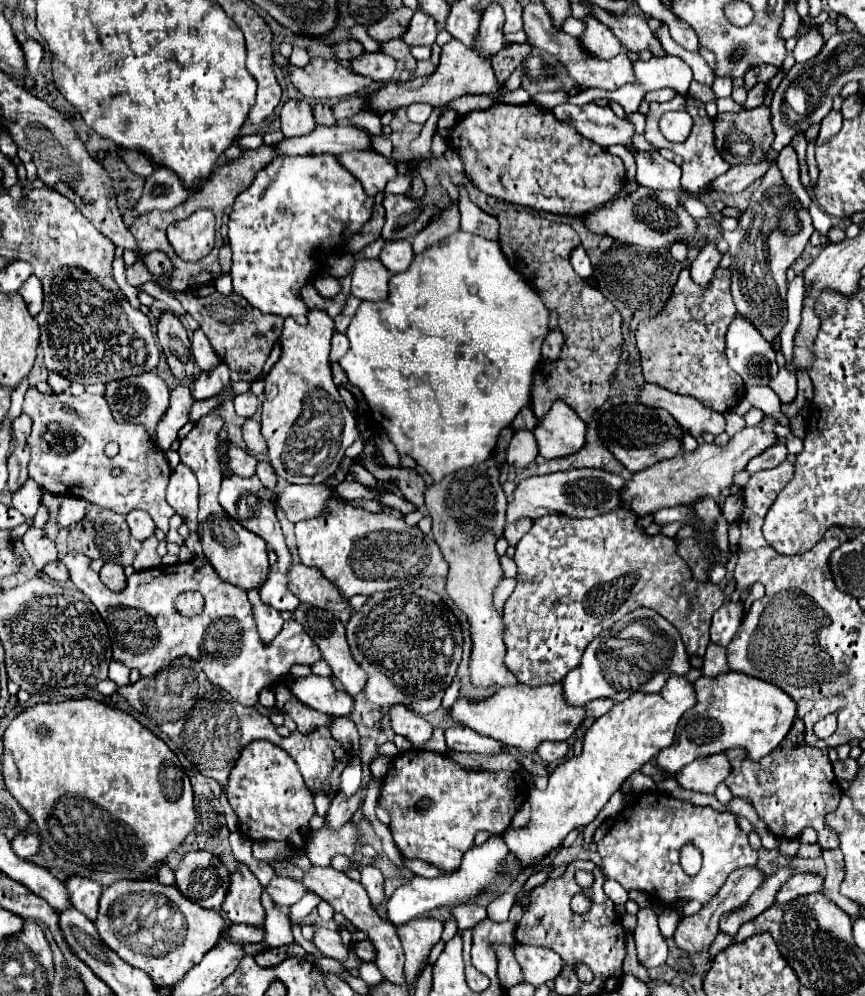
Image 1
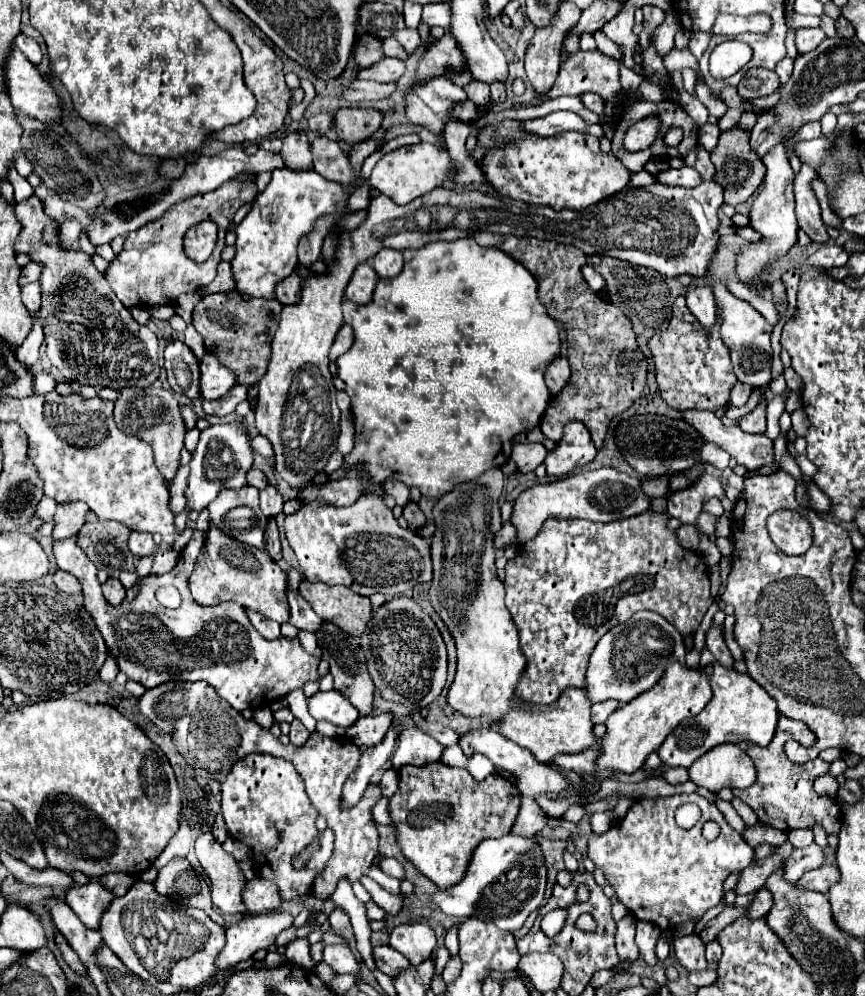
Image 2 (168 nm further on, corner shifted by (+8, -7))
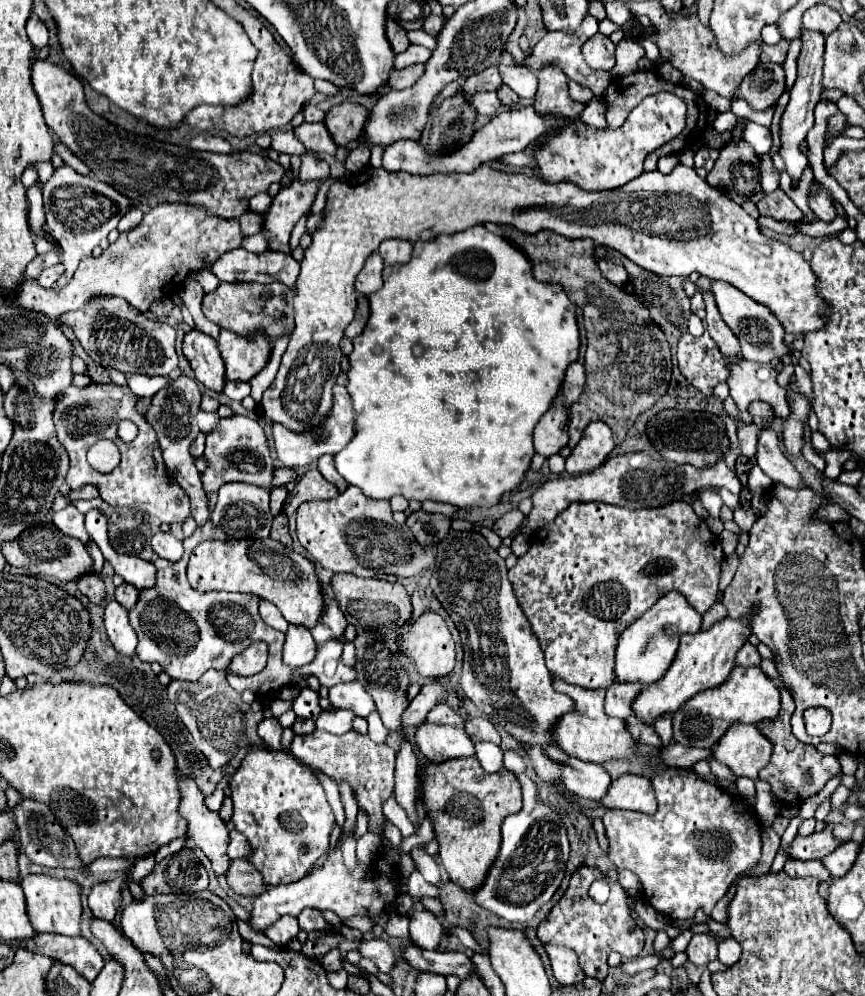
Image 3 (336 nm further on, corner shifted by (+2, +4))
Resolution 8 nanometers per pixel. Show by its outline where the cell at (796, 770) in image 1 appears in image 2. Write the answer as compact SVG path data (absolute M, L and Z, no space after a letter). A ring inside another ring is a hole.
M780 715L774 739L766 747L760 747L760 745L750 743L750 741L740 743L740 749L746 751L752 757L752 761L756 765L756 771L758 771L758 777L756 777L756 783L748 789L734 789L734 795L740 797L746 805L750 805L754 809L754 813L758 815L760 823L764 823L768 827L782 829L782 831L792 831L792 829L800 829L800 827L802 829L812 829L812 825L820 821L824 825L824 829L828 831L828 835L838 833L840 827L842 827L840 803L836 799L820 797L812 787L816 777L824 775L828 771L828 763L824 763L822 759L814 759L814 761L808 761L804 765L792 763L784 755L784 743L788 739L802 741L802 743L812 743L814 733L802 721L794 721L794 719L788 719L788 717Z

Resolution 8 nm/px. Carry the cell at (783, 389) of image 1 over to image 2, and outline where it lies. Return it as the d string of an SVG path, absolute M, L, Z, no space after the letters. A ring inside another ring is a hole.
M794 411L792 413L792 429L796 431L796 435L804 437L806 431L808 431L808 427L810 427L810 421L808 421L806 413L804 411Z

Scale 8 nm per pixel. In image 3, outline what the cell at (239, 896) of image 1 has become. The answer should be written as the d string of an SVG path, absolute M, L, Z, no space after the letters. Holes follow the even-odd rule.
M180 780L180 814L188 820L188 838L208 856L216 876L226 876L230 868L230 856L226 854L230 834L218 812L210 812L204 806L204 794L194 780Z

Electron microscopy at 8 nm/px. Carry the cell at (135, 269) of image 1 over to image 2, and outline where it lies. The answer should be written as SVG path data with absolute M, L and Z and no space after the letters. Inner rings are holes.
M238 179L222 183L216 191L204 193L204 195L194 195L190 199L184 199L176 205L172 205L158 221L150 221L138 231L132 231L126 241L122 251L110 261L104 277L110 283L112 291L116 297L124 303L124 307L156 307L156 305L168 305L174 303L182 293L194 293L200 287L208 285L216 277L216 267L222 249L226 247L224 235L226 229L230 227L234 213L244 205L250 203L258 195L256 183L242 183ZM202 221L214 221L220 227L220 241L210 259L204 263L192 261L184 253L184 235L190 227L202 223Z

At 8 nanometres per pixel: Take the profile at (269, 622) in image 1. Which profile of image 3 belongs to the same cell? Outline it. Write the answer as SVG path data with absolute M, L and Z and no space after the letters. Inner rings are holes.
M260 600L260 616L268 626L272 626L272 628L276 628L280 632L286 632L288 624L286 624L284 616L278 612L278 608L274 604L270 604L266 600Z

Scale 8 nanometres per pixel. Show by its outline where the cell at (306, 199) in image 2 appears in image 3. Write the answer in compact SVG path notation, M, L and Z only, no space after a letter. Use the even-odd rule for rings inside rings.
M290 156L290 170L294 180L290 186L282 186L274 196L270 208L262 214L262 234L268 240L268 250L290 252L290 234L302 216L312 208L320 184L302 184L298 180L296 156Z

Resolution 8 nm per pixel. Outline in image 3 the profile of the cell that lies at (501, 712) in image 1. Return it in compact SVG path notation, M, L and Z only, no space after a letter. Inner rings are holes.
M554 682L554 688L574 700L574 710L570 710L558 724L552 728L552 740L558 748L562 748L566 754L576 756L580 760L588 762L604 762L604 760L616 760L616 758L636 758L638 750L634 748L634 738L628 734L624 720L610 718L604 712L604 694L606 690L588 690L578 688L576 684L566 682Z

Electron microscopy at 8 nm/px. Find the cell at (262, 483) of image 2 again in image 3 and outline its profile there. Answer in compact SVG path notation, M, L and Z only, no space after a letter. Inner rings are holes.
M274 468L274 486L286 486L296 480L296 472L292 468Z

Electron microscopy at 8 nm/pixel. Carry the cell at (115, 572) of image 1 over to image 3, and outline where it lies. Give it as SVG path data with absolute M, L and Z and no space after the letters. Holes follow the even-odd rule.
M122 584L122 586L118 586L116 588L116 600L124 606L124 608L132 608L134 604L136 604L136 600L138 600L138 590L134 588L134 586L130 586L130 584Z

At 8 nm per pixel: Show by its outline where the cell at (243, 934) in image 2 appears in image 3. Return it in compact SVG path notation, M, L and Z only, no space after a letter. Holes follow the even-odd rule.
M334 850L322 868L312 870L308 876L304 876L302 880L294 882L294 884L286 884L286 886L272 886L268 888L262 896L258 896L254 900L252 912L250 912L250 928L256 932L264 932L268 926L272 926L278 918L282 916L298 916L304 908L318 908L318 910L334 910L342 920L348 916L380 916L384 914L384 910L392 910L394 908L394 898L396 898L396 890L392 886L392 882L388 880L394 874L394 868L384 862L382 858L378 858L376 864L372 866L364 866L364 864L356 864L356 870L352 874L346 872L344 862L342 862L342 852Z

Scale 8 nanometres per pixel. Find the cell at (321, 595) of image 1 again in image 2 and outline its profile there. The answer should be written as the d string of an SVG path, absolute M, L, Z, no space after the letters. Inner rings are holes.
M304 581L300 585L300 593L312 603L312 609L326 619L328 623L334 623L342 631L354 635L356 627L360 627L362 619L362 603L370 603L368 597L356 595L344 585L324 585L324 583L308 583Z

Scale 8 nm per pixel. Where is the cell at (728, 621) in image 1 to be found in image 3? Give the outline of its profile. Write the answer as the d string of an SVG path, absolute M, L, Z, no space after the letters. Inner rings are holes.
M744 644L740 650L738 650L738 656L736 656L736 664L738 666L752 666L752 664L760 664L760 654L756 652L756 648L752 644Z

